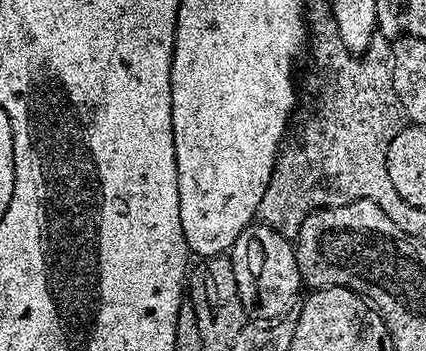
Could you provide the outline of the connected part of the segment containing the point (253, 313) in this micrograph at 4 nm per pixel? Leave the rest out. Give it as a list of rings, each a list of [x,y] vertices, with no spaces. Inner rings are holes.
[[[252,222],[242,231],[240,238],[236,238],[228,253],[232,270],[236,274],[236,290],[240,290],[240,302],[247,317],[254,322],[274,322],[285,317],[282,315],[290,307],[293,309],[299,299],[298,287],[302,288],[304,284],[298,270],[296,248],[278,231],[277,227],[269,224]]]

